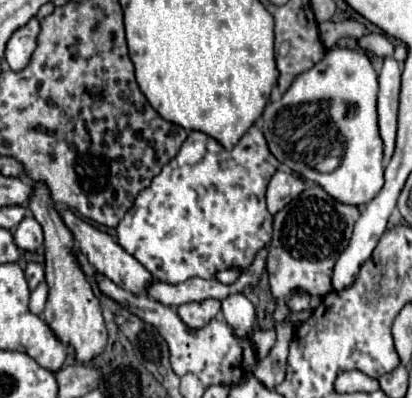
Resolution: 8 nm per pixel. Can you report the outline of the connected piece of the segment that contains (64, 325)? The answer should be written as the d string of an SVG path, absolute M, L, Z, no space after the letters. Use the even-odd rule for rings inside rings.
M33 182L33 194L29 198L29 210L33 212L35 220L41 224L45 232L45 278L49 284L49 298L47 308L43 312L43 320L49 324L53 334L67 346L75 348L77 362L89 364L95 356L105 350L107 344L107 330L101 316L101 306L97 296L91 290L85 274L79 268L75 256L75 240L71 230L65 226L63 218L57 212L55 202L43 182Z

